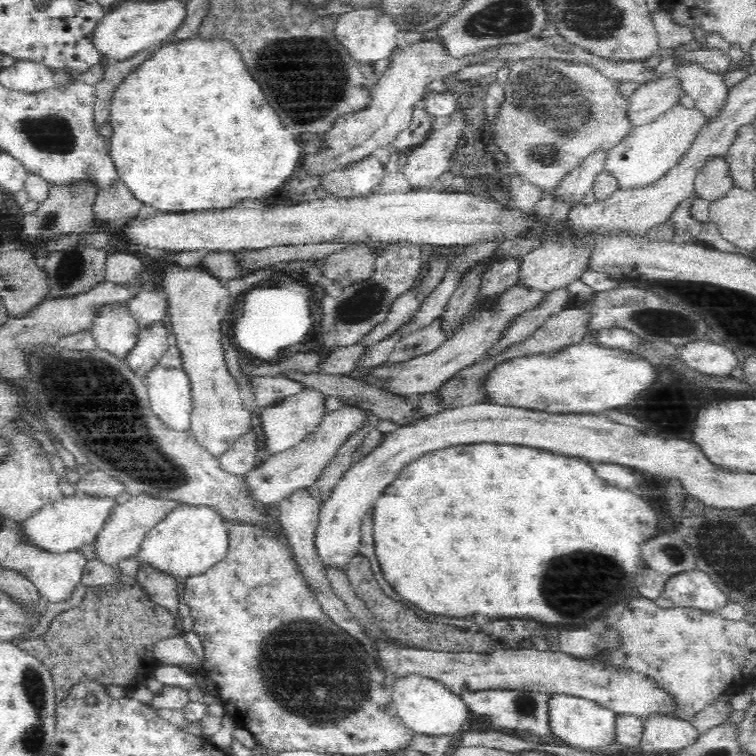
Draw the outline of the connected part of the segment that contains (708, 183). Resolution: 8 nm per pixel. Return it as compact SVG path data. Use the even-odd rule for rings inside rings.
M720 158L706 164L696 175L693 187L693 197L709 203L728 196L733 184L725 160Z

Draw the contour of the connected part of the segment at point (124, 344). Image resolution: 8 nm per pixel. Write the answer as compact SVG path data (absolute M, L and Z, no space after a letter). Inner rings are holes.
M123 305L100 311L90 330L98 349L108 352L114 359L126 361L136 348L141 327Z

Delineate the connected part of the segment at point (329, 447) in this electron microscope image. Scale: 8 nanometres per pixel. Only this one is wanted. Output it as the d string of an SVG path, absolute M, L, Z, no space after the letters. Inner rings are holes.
M345 404L340 410L326 413L316 430L309 434L298 446L271 455L262 466L245 477L248 485L255 492L256 499L268 504L276 504L295 490L312 486L332 463L332 459L336 458L344 444L354 434L358 434L364 428L373 425L374 420L374 412L348 404Z

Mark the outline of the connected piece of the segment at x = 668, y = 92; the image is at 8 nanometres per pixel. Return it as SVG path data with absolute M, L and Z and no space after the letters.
M672 76L660 78L660 80L656 80L656 82L642 84L642 86L637 87L628 100L626 100L627 105L623 115L632 129L647 126L648 124L652 124L663 112L679 104L679 98L682 94L684 94L684 91L681 86L679 86L679 82Z

